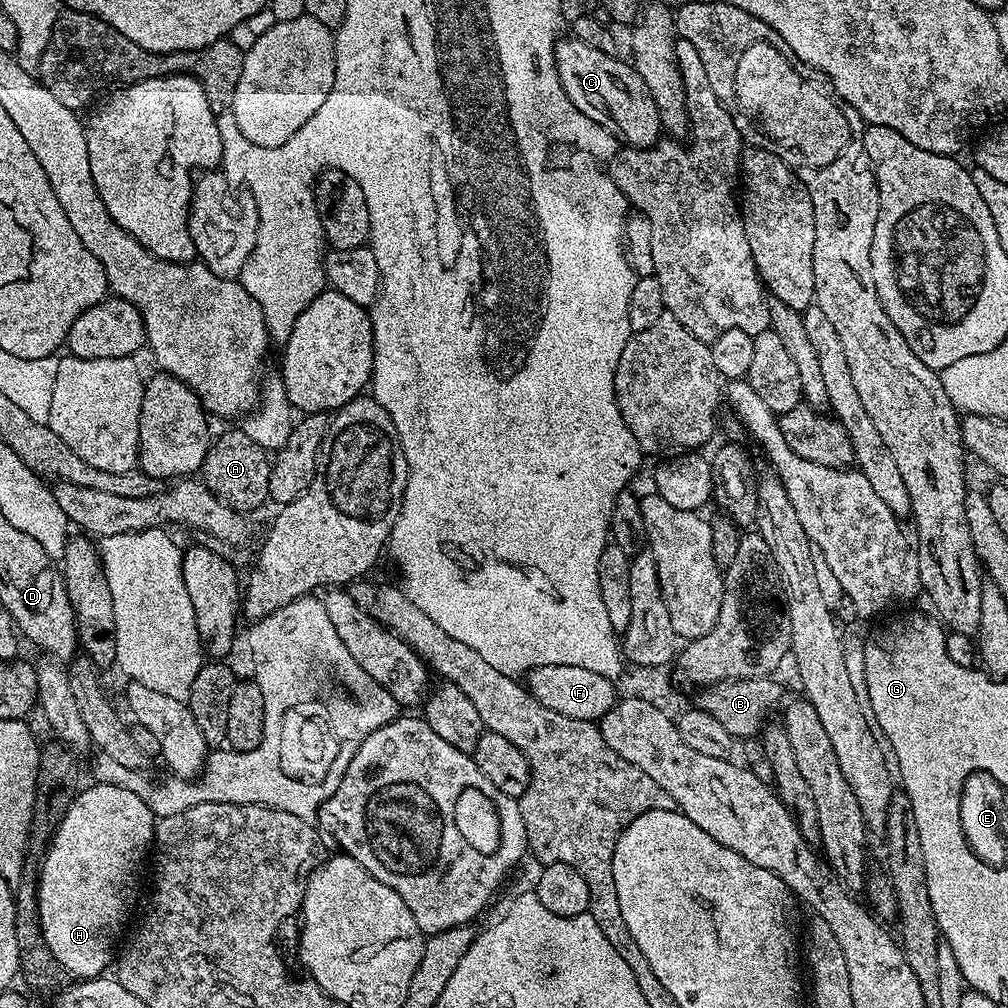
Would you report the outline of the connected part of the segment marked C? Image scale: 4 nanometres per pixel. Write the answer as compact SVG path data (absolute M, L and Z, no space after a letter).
M557 39L554 58L558 78L566 90L566 98L570 98L570 102L574 102L574 106L578 106L586 118L598 122L598 126L616 137L621 145L650 148L661 139L658 106L654 106L654 98L650 98L646 82L642 82L631 63L602 50L594 50L594 46L586 46L586 42L581 40L564 39Z

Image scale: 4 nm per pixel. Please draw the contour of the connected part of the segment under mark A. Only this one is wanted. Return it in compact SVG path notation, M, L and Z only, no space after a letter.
M242 430L224 432L211 441L202 467L202 483L226 506L236 512L252 514L255 508L269 503L271 469L269 453L262 446L258 446L254 438L250 438Z

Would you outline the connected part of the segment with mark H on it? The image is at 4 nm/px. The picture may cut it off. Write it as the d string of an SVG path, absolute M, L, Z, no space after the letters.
M93 783L91 787L85 787L77 795L76 801L70 805L62 822L52 833L51 841L43 853L44 861L40 864L40 880L36 884L40 929L49 952L54 954L68 976L76 976L72 978L80 980L90 980L109 971L114 953L125 935L124 923L136 904L140 867L147 856L149 859L154 844L154 817L138 794L109 784Z

